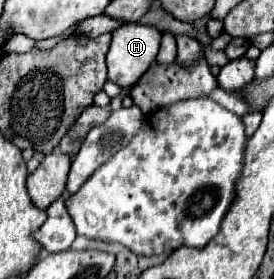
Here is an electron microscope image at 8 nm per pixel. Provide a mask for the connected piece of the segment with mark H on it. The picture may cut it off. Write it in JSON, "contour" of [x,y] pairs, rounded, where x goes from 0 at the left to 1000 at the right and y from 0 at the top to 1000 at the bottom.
{"contour":[[[456,82],[412,118],[412,147],[391,190],[398,290],[478,312],[573,211],[588,118],[536,90]]]}

